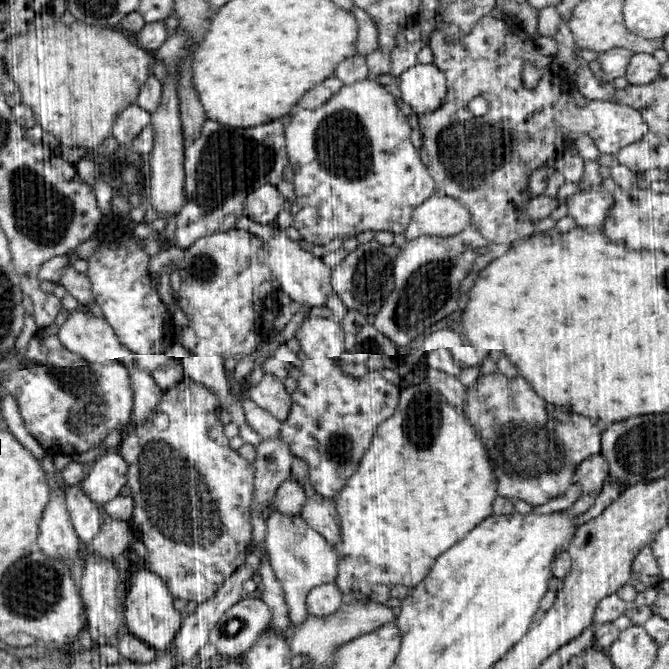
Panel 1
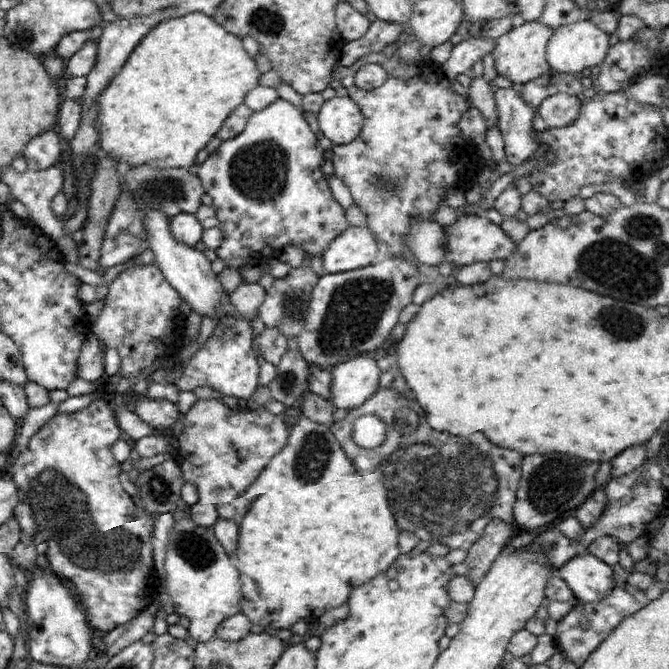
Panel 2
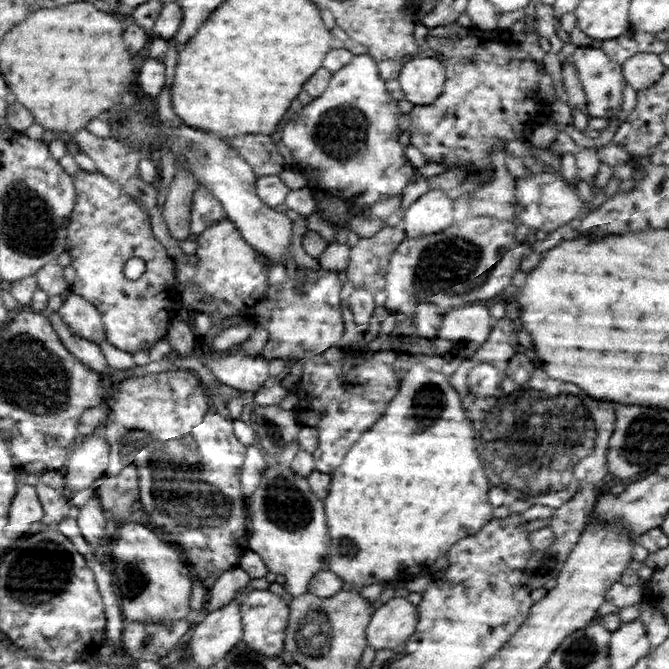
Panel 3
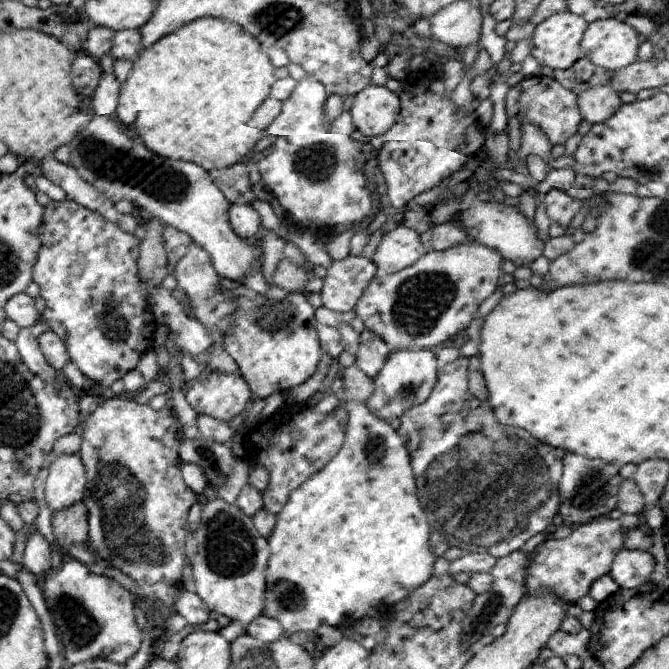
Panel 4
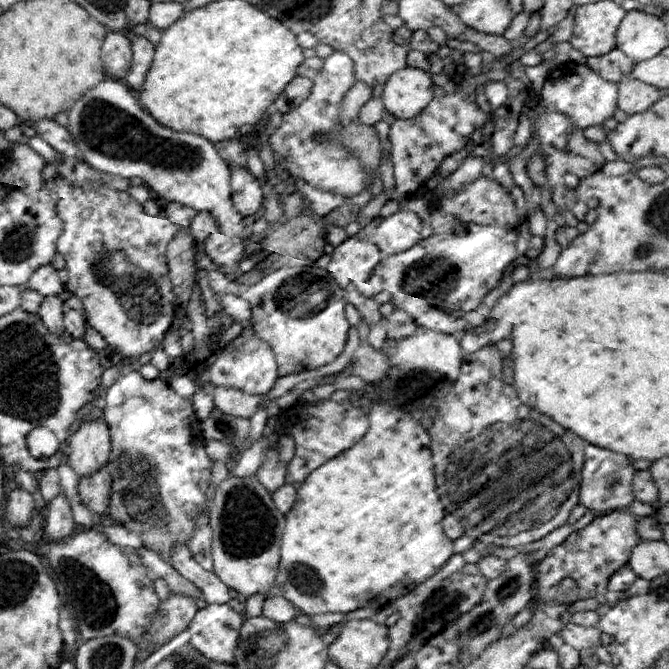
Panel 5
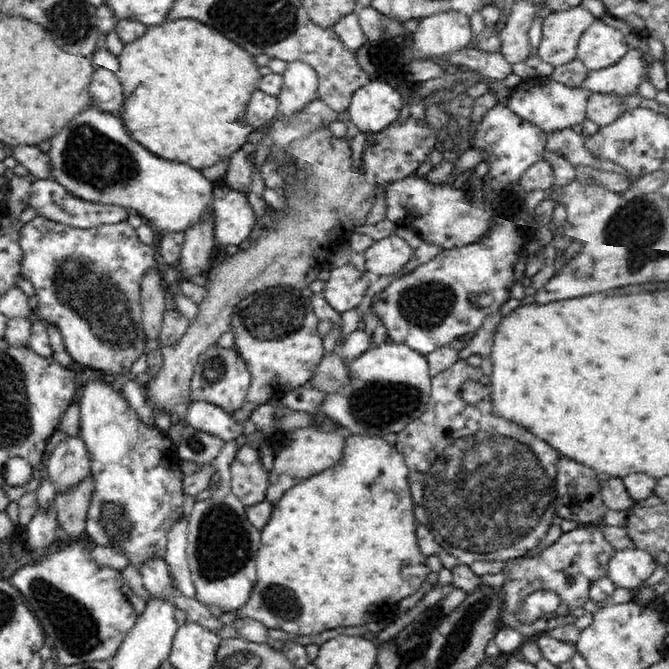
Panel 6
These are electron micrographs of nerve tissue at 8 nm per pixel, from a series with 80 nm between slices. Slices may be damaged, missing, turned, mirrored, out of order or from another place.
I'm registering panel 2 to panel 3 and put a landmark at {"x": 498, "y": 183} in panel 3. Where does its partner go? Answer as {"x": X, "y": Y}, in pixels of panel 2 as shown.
{"x": 414, "y": 223}

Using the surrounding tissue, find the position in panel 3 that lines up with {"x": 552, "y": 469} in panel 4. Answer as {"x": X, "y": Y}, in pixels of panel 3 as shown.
{"x": 604, "y": 423}

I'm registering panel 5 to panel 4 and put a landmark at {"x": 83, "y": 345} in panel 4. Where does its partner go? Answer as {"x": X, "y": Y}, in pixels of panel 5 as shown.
{"x": 110, "y": 321}

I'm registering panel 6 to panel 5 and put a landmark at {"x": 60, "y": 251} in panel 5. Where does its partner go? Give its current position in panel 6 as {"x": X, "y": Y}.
{"x": 31, "y": 279}

